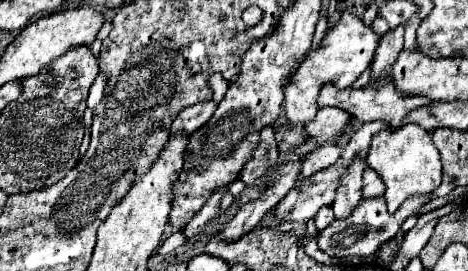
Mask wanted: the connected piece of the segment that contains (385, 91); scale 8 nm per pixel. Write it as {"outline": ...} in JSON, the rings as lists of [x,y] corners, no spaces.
{"outline":[[[388,82],[380,88],[346,88],[338,90],[332,84],[322,88],[320,106],[336,106],[350,112],[362,124],[366,122],[386,122],[390,128],[398,128],[406,118],[406,98],[398,96],[396,88]]]}

